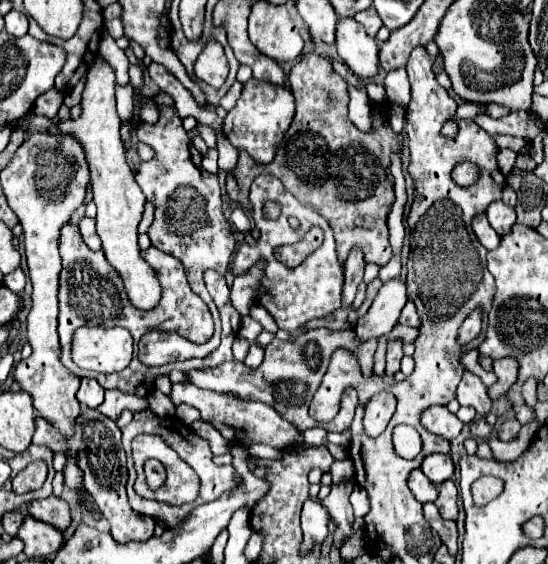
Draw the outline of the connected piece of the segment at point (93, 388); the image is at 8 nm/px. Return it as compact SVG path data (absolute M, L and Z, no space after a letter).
M81 379L81 387L77 391L77 399L81 405L87 405L89 409L95 409L103 403L103 387L95 379Z

